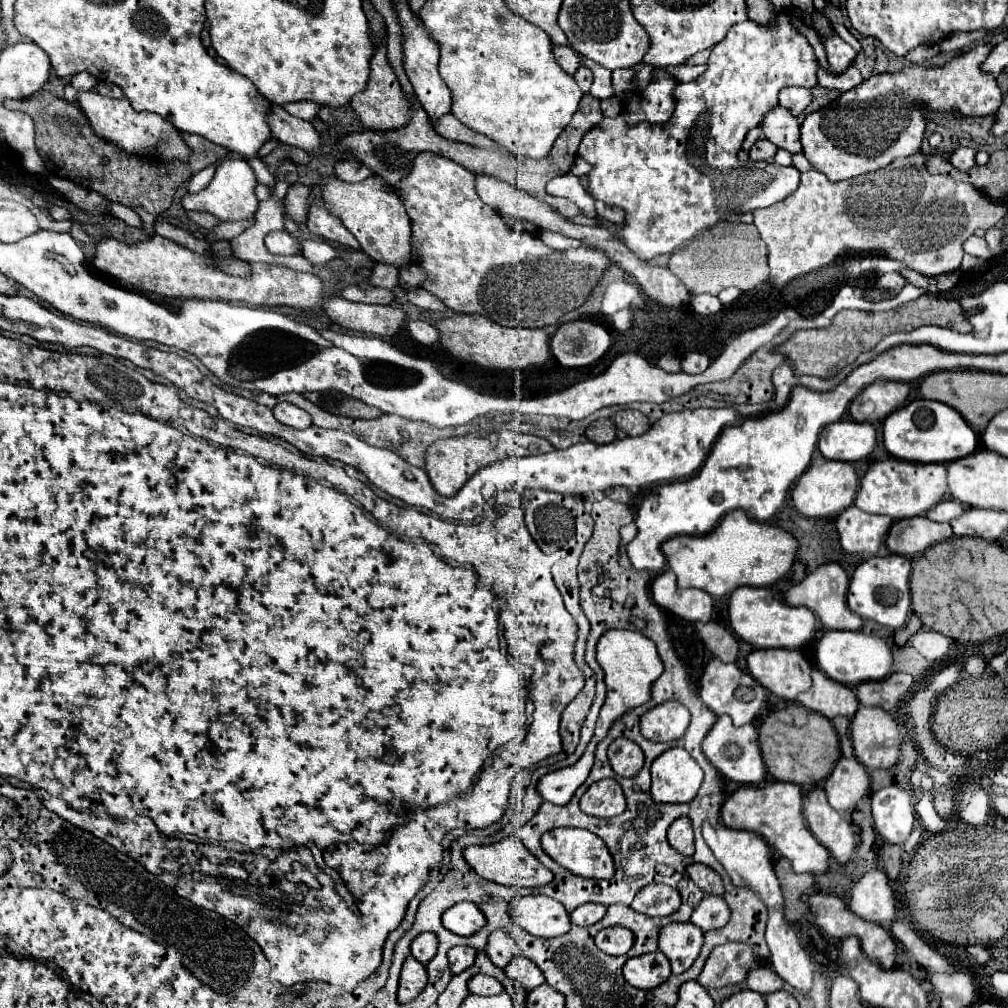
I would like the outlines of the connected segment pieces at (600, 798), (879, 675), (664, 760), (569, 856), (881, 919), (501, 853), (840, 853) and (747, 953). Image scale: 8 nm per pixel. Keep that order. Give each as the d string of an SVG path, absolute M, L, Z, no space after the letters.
M615 779L593 783L581 797L581 811L591 817L615 817L625 811L625 797Z
M827 631L817 643L815 657L817 665L829 679L835 679L837 683L843 683L851 689L865 681L885 679L887 675L891 675L893 667L893 655L889 645L881 637L865 635L861 631Z
M679 745L661 753L651 765L655 803L691 803L703 783L703 771Z
M551 829L541 837L541 847L545 853L557 861L567 871L585 877L585 879L611 879L615 875L615 863L605 847L603 839L593 835L587 829Z
M883 871L865 873L853 887L849 909L871 923L891 927L895 921L895 897Z
M511 835L499 843L483 845L483 847L467 847L463 851L465 861L471 865L473 871L477 871L483 879L499 883L499 885L515 885L515 887L543 887L553 881L553 873L545 869L523 845L523 841L517 835Z
M813 789L805 795L803 815L817 841L825 845L839 863L847 863L855 849L853 829L851 823L827 803L823 789Z
M725 943L711 951L697 983L705 989L721 989L727 985L739 985L747 979L747 971L753 965L753 949L745 943Z

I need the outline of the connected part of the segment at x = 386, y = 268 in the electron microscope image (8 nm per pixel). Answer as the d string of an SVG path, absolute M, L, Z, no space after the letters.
M377 263L377 265L373 267L373 275L371 275L369 283L371 283L373 287L393 289L393 287L397 287L397 283L399 283L399 269L397 269L395 265Z

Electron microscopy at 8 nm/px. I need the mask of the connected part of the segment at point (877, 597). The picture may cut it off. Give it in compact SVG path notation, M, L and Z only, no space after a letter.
M887 555L887 557L871 557L863 561L851 579L847 605L853 613L863 619L873 619L881 625L899 629L911 609L911 593L909 593L909 575L911 561L903 555Z

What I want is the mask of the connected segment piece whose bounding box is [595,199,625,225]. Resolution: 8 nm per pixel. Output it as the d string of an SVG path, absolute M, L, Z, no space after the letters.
M595 199L595 209L597 209L597 215L599 217L603 217L603 219L615 223L615 225L621 225L623 219L625 219L625 211L623 209L611 207L611 205L607 205L603 201L597 201L597 199Z

